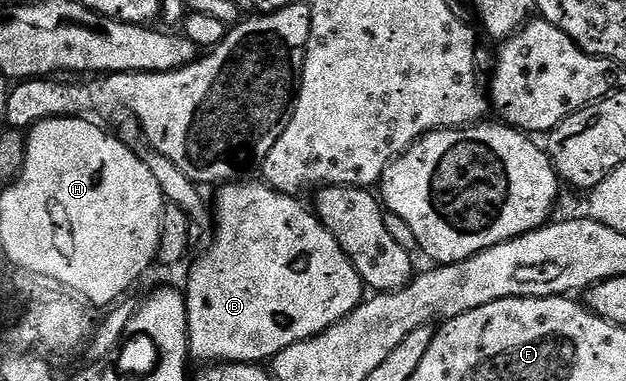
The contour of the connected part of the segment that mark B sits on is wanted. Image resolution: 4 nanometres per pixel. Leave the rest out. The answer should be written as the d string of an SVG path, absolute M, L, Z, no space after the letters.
M242 179L237 183L226 183L221 186L222 194L218 197L217 207L213 210L212 240L205 246L204 251L198 257L198 262L190 269L190 278L186 281L184 296L186 299L186 314L188 315L188 353L198 363L266 363L274 358L277 353L292 347L296 343L306 341L317 333L323 333L328 327L332 327L340 319L344 319L355 307L361 305L364 300L364 286L356 267L344 255L340 243L332 239L332 235L317 216L309 208L301 205L297 196L289 193L277 193L269 185L261 180Z

